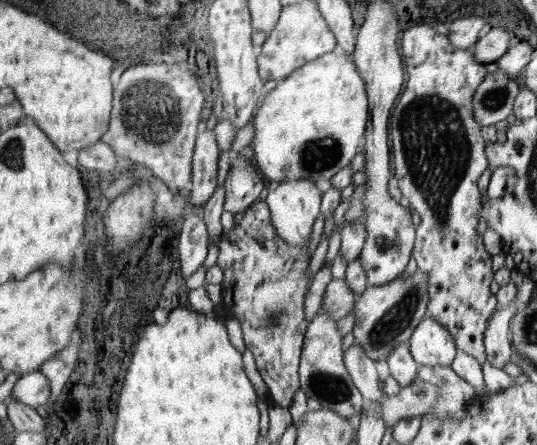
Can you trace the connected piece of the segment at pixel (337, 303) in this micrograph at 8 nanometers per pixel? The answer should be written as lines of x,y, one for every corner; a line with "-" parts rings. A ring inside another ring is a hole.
332,279
327,285
322,299
322,312
327,312
335,320
349,315
355,307
357,295
345,279

